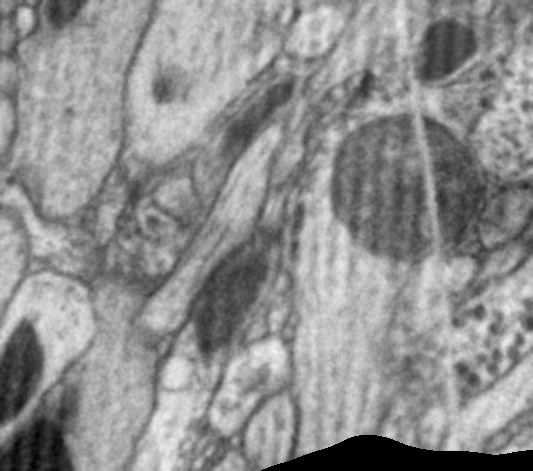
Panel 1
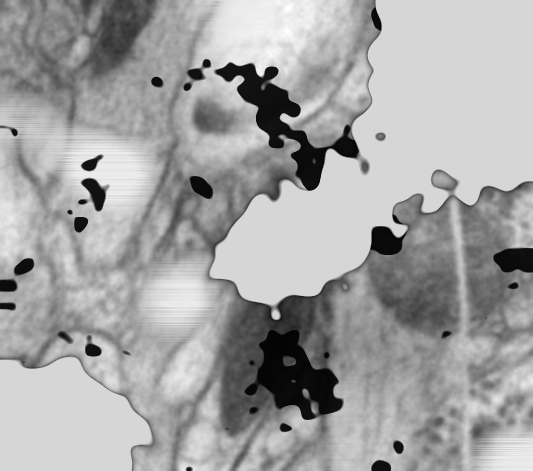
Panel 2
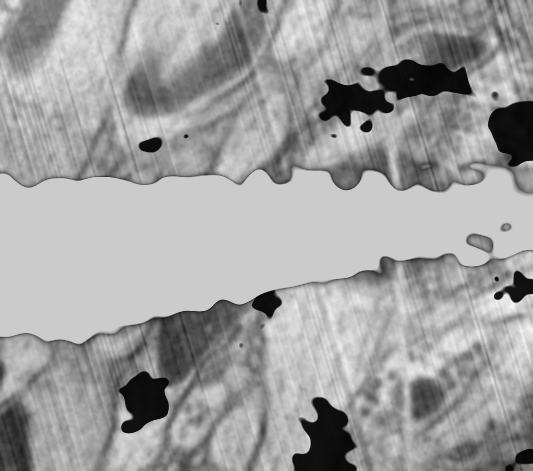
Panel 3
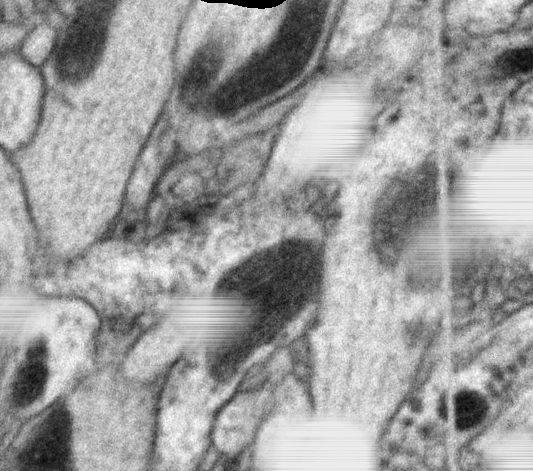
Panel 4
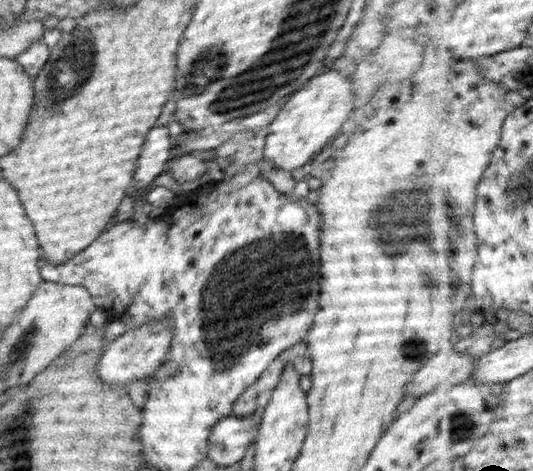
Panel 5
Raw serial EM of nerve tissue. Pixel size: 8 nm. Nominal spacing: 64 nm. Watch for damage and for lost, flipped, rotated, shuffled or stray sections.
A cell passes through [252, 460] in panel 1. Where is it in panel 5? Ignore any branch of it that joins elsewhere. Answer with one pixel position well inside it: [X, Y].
[280, 437]

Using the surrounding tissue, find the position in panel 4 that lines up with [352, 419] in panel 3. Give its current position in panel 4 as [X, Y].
[396, 430]

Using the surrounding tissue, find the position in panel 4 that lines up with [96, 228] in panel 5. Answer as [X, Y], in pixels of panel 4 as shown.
[99, 236]

